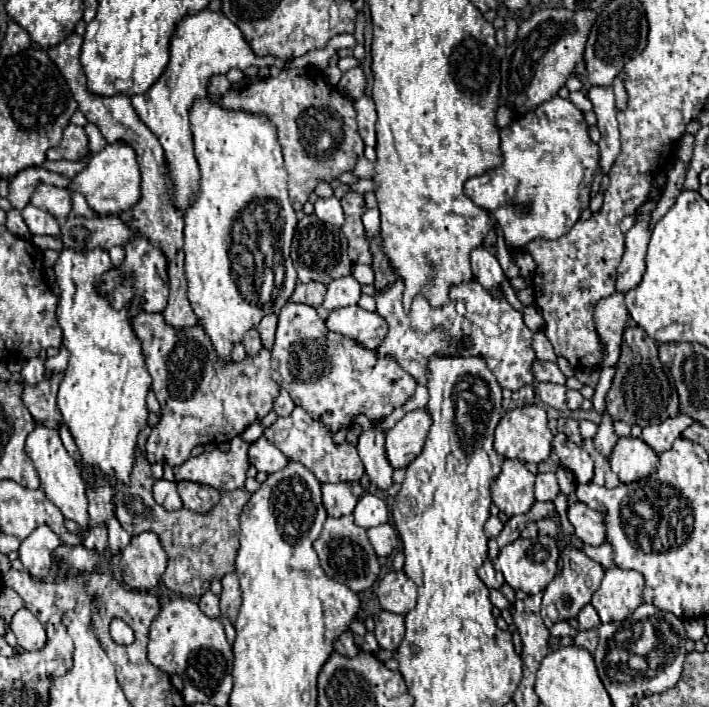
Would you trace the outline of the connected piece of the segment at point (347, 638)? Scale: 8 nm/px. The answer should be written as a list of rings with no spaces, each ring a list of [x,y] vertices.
[[[350,631],[344,633],[344,635],[334,643],[334,647],[336,647],[336,651],[338,651],[340,655],[346,655],[346,657],[354,657],[354,655],[358,653],[358,647],[356,647]]]

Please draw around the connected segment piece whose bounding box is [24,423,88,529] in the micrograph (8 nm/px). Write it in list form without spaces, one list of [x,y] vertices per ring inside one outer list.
[[[36,423],[34,431],[28,435],[26,445],[24,445],[26,455],[32,459],[38,475],[40,475],[40,485],[46,493],[46,497],[62,511],[66,519],[76,521],[82,529],[88,527],[88,499],[86,499],[86,485],[82,483],[82,475],[78,475],[78,465],[70,457],[70,453],[64,449],[58,429],[46,427],[44,423]]]

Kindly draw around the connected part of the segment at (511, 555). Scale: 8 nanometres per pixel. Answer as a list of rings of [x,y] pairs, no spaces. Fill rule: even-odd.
[[[520,537],[500,551],[500,555],[494,559],[494,567],[498,571],[502,571],[506,583],[512,589],[522,589],[524,593],[534,595],[534,593],[542,593],[546,589],[546,585],[556,577],[558,557],[560,557],[560,551],[558,551],[554,537],[542,539],[542,545],[536,543],[534,539],[522,539]]]

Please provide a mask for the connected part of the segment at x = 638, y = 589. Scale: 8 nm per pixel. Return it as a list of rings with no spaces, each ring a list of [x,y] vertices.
[[[620,567],[608,569],[592,597],[601,622],[623,622],[632,615],[636,607],[642,605],[642,589],[644,577],[638,571],[624,571]]]

